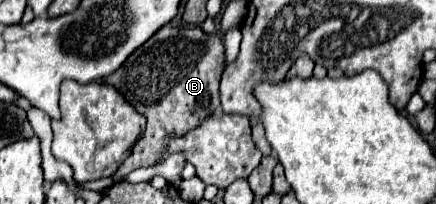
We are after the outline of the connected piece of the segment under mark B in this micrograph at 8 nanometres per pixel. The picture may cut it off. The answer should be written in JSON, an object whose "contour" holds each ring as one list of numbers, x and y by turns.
{"contour":[[164,25,160,29,160,33,156,33,148,43,144,43,140,49,136,49,116,73,104,77,102,81,116,87,124,95,124,99,130,105,134,105,134,109,138,113,142,113,148,121,142,139,136,141,136,145,132,147,132,153,124,159,124,163,118,167,114,177,124,177,138,167,148,167,148,165,156,163,158,157,164,157,164,145,170,137,184,135,190,129,198,127,202,119,210,117,220,107,218,83,220,83,222,71,224,71,224,43,222,43,220,35,208,35,200,27]]}

